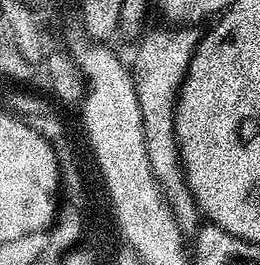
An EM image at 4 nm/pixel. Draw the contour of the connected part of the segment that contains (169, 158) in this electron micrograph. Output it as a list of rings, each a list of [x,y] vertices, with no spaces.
[[[163,27],[144,32],[135,53],[133,76],[137,103],[141,107],[141,119],[145,131],[145,145],[153,175],[163,187],[163,192],[177,223],[184,231],[196,228],[197,206],[195,196],[189,191],[183,178],[183,165],[179,162],[179,141],[175,137],[175,105],[179,101],[179,88],[187,78],[187,68],[195,48],[199,46],[200,30],[195,27]]]

